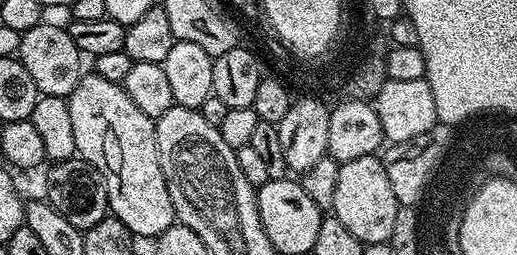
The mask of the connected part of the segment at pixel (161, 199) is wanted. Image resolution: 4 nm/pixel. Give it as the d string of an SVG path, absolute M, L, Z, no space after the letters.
M96 71L90 72L90 77L89 74L82 76L67 100L75 130L77 156L91 163L99 175L103 175L110 214L118 217L134 238L160 237L167 227L174 225L175 214L163 179L163 167L159 163L154 118L143 115L143 111L131 103L131 95L127 95L124 84L111 83Z

